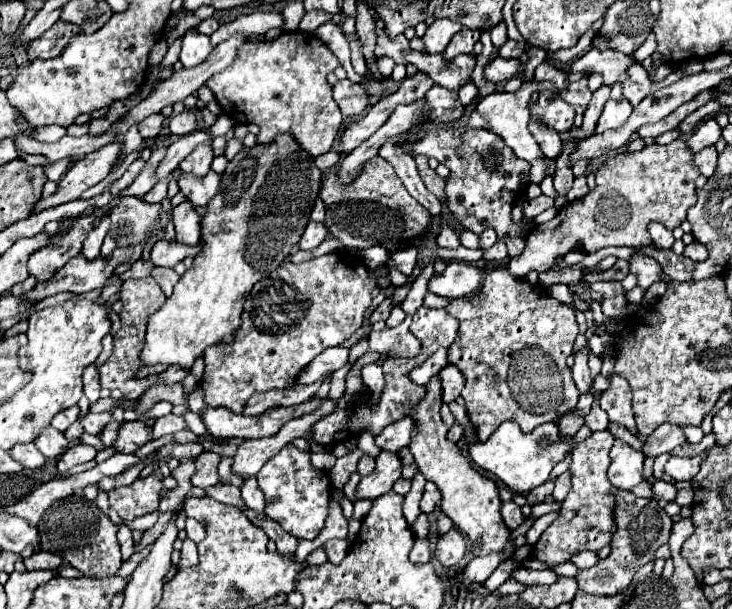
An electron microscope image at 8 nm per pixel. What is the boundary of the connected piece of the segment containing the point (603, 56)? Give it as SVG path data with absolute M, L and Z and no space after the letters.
M587 51L583 57L575 59L571 65L571 71L589 71L589 73L601 73L605 79L605 85L613 85L617 81L627 79L627 69L635 63L633 57L623 55L619 51Z

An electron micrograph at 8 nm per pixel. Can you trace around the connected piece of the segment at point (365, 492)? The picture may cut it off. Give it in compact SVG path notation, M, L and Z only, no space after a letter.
M381 451L377 457L375 471L361 479L361 483L355 491L355 501L359 501L359 499L375 501L383 493L391 491L393 483L401 477L401 467L403 465L401 465L401 459L397 457L397 453Z

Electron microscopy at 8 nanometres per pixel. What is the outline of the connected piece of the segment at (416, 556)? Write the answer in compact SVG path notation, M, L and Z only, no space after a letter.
M417 539L415 549L413 549L413 561L415 563L427 563L431 559L429 553L429 541L427 539Z

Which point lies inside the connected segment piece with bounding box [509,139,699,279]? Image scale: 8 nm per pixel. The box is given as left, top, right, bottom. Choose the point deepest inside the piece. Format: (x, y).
(657, 184)

